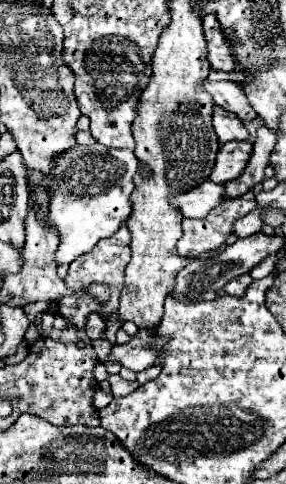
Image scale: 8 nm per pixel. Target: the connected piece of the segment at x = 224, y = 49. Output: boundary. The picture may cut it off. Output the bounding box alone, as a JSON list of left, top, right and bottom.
[203,16,237,70]

